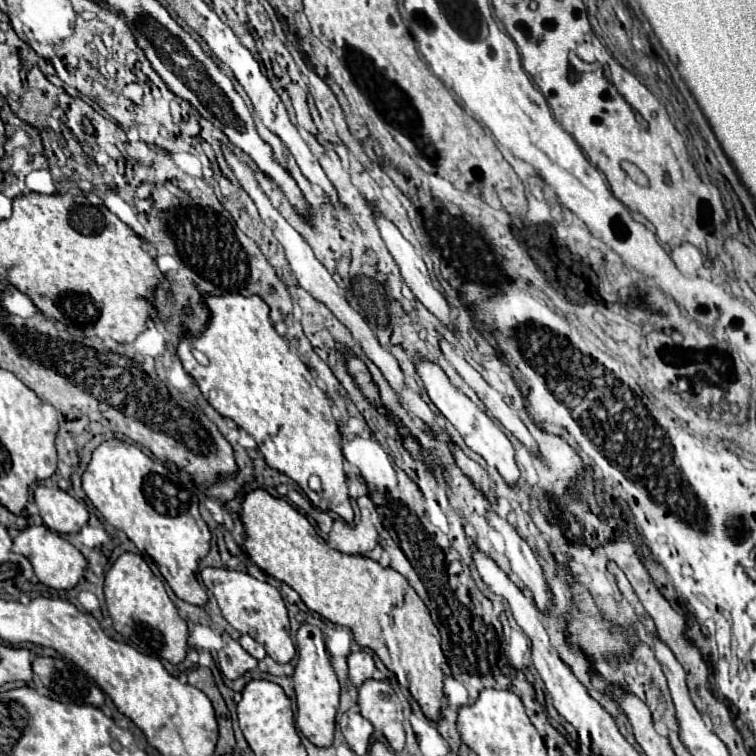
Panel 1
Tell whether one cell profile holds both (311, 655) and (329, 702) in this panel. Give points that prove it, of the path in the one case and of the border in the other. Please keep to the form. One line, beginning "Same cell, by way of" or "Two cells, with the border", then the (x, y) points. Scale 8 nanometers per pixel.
Same cell, by way of (312, 702)

